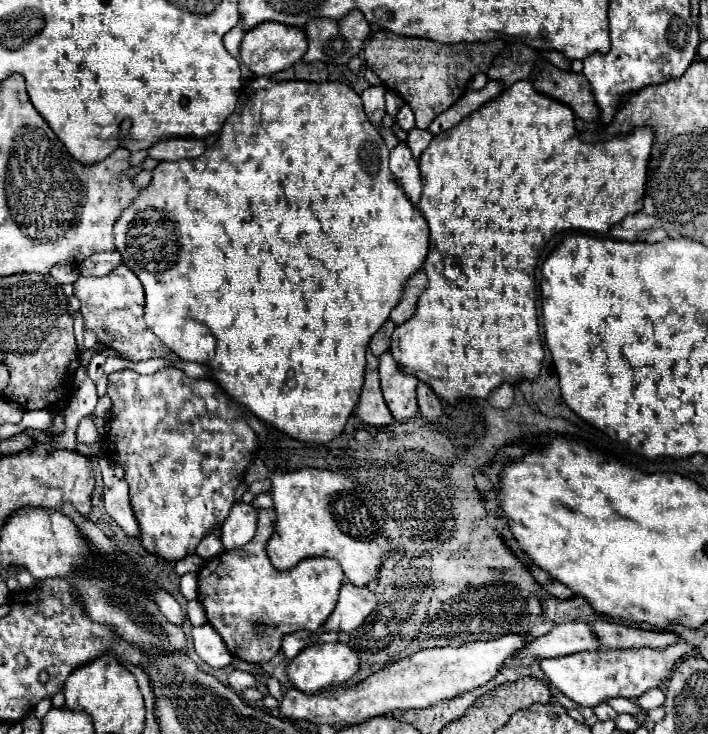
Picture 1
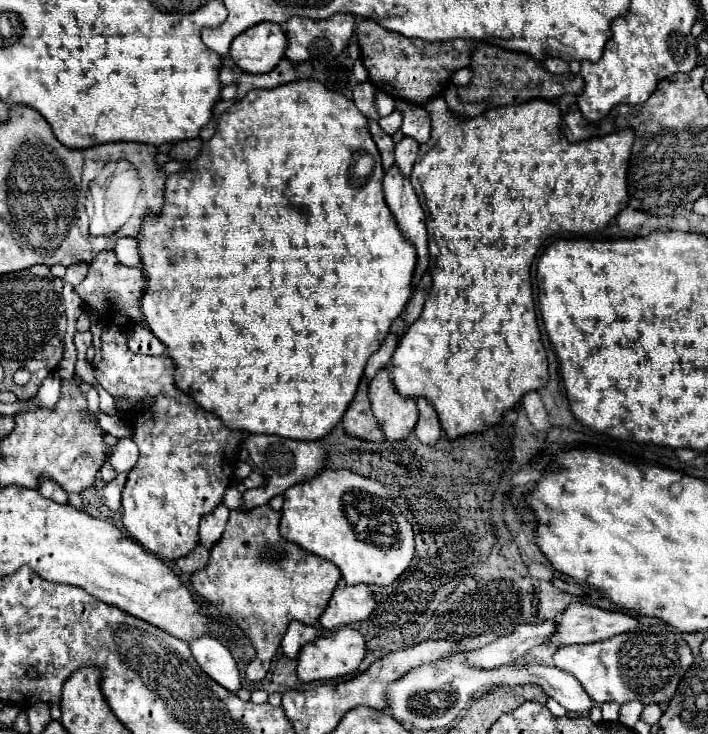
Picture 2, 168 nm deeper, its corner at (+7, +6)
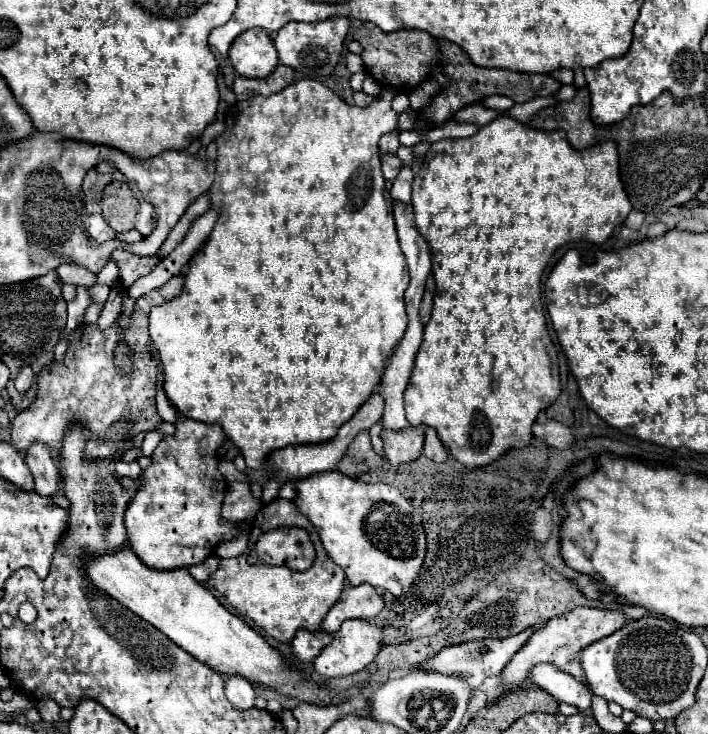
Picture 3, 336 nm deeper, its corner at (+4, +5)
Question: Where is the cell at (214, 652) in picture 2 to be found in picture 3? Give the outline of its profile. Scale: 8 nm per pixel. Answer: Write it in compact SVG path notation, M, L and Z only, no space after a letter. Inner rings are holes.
M226 675L224 681L226 681L226 697L236 709L240 711L254 709L254 697L256 697L254 687L246 679L238 675Z

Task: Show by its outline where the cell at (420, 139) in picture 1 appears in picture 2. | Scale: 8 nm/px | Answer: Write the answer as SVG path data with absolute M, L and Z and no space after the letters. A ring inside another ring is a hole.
M405 136L401 142L395 144L395 164L399 166L403 176L411 174L413 162L417 158L417 150L419 150L419 142L411 136Z

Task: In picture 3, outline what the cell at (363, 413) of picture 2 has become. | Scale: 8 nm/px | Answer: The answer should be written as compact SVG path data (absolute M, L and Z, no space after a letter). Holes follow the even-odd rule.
M360 431L360 435L356 435L352 443L348 445L348 451L336 465L336 471L350 475L350 477L358 477L378 467L382 467L382 457L374 453L368 431Z

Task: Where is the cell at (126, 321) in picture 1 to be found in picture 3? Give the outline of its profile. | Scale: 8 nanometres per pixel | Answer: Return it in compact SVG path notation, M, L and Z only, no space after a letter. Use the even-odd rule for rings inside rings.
M118 249L112 253L112 259L118 263L120 267L120 275L122 275L122 285L124 287L130 287L136 279L148 275L160 261L160 253L156 255L136 255L136 253L130 253L130 251L124 251L124 249Z

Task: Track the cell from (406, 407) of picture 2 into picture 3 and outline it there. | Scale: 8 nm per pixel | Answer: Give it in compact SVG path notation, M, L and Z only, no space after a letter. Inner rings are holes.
M406 427L404 431L382 431L384 453L392 465L416 461L424 449L426 429Z

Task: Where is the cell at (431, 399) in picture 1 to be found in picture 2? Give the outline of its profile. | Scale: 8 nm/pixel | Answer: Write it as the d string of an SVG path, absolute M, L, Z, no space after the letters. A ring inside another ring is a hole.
M419 398L417 404L419 404L419 420L417 420L417 426L415 426L415 434L423 444L433 446L443 434L437 412L425 398Z

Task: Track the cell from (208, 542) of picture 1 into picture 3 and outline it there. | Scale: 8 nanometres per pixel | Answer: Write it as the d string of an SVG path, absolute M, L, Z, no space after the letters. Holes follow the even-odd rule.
M234 481L224 497L222 515L224 519L232 519L234 523L254 517L262 507L260 499L254 499L250 493L250 481Z

